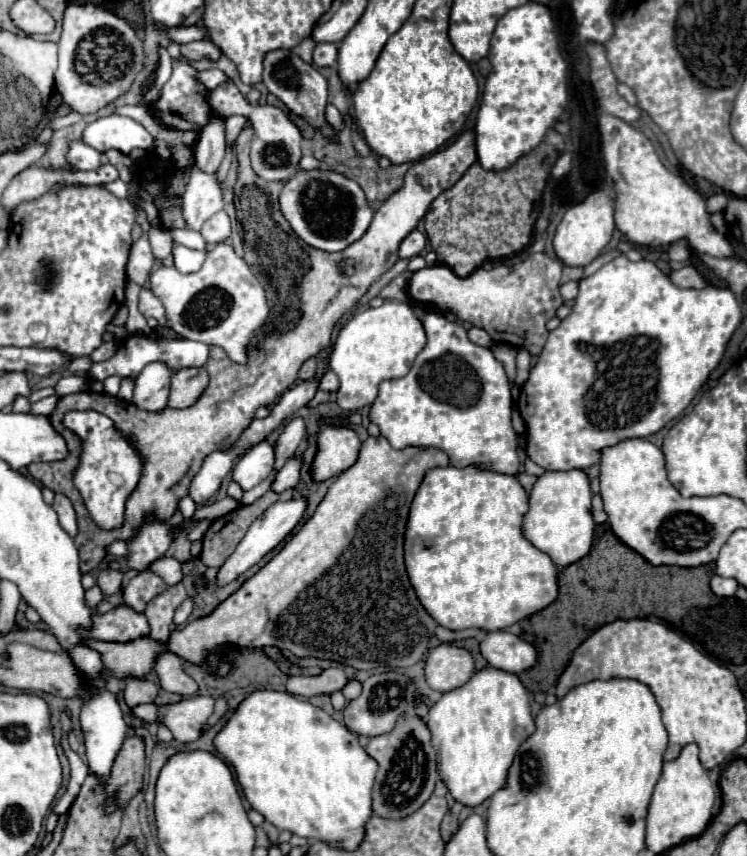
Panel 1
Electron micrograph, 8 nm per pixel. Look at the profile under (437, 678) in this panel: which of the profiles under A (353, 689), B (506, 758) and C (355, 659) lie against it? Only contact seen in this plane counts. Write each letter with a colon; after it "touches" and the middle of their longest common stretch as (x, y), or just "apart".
A: apart
B: touches (459, 686)
C: touches (427, 652)

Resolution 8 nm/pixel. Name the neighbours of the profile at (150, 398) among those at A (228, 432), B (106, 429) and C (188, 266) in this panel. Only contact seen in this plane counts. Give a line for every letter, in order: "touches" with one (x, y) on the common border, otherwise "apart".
A: touches (148, 410)
B: apart
C: apart

